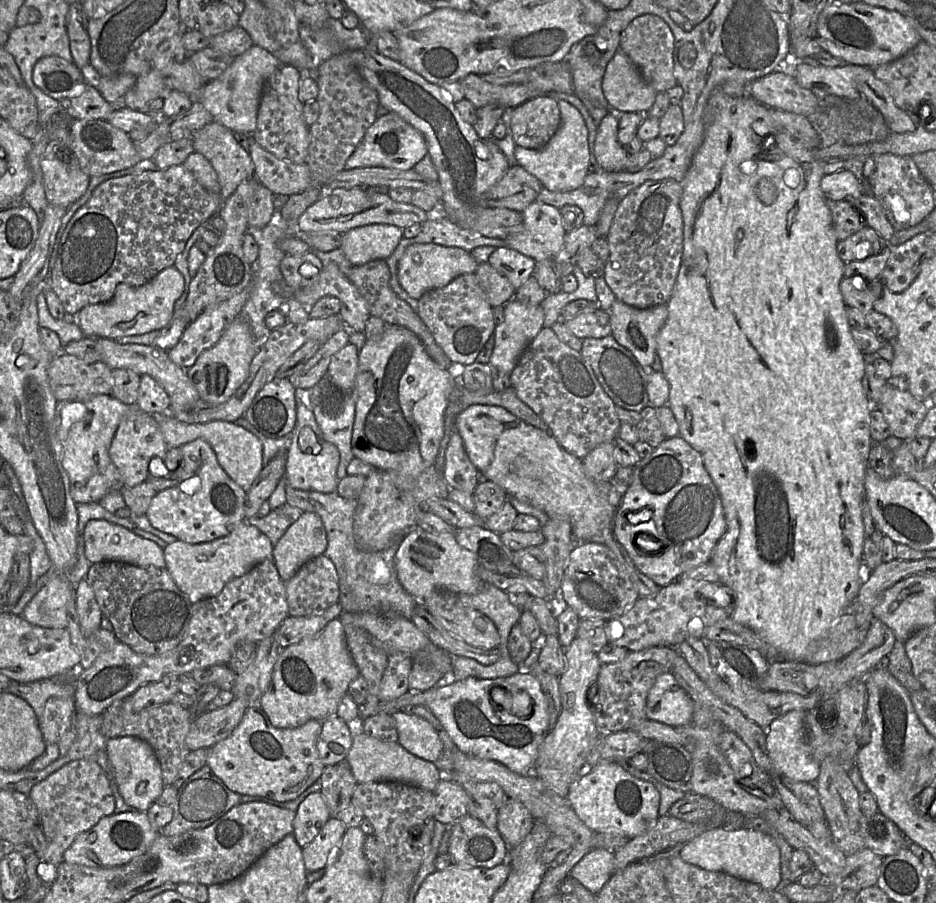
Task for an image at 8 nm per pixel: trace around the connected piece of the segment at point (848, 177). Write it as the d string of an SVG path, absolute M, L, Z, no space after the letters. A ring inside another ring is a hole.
M844 169L824 175L820 187L827 201L856 198L864 194L864 188L857 177L852 172Z

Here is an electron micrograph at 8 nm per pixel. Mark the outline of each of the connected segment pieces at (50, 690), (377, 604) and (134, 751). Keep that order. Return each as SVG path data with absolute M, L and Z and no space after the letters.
M44 679L34 682L11 681L3 690L27 701L33 708L37 719L40 719L49 698L72 696L75 685L70 681L59 679Z
M286 485L285 491L288 506L300 512L316 513L322 520L327 535L327 548L323 555L332 560L338 573L342 610L395 613L411 620L412 610L418 602L405 591L395 568L395 555L402 538L382 551L363 551L358 548L353 531L356 500L343 498L337 491L320 493L295 489L290 485Z
M135 737L109 738L106 743L108 759L113 767L118 790L125 803L136 811L146 812L164 790L160 762L149 743Z

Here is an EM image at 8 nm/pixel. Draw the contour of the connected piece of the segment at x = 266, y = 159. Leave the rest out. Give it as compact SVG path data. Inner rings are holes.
M253 134L247 136L249 139L249 155L254 163L254 176L256 179L274 195L289 196L301 193L309 189L313 184L313 178L306 163L296 164L279 159L264 148L254 139Z

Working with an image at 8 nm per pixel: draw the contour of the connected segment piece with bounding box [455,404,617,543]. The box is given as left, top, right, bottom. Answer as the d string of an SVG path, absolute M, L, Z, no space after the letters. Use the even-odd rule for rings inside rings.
M485 404L470 405L457 415L455 425L470 461L483 480L499 485L508 497L514 497L543 511L549 519L569 521L576 542L602 543L603 532L612 528L617 511L608 501L611 483L596 483L591 480L584 471L582 459L567 452L548 430L520 420L503 407Z

